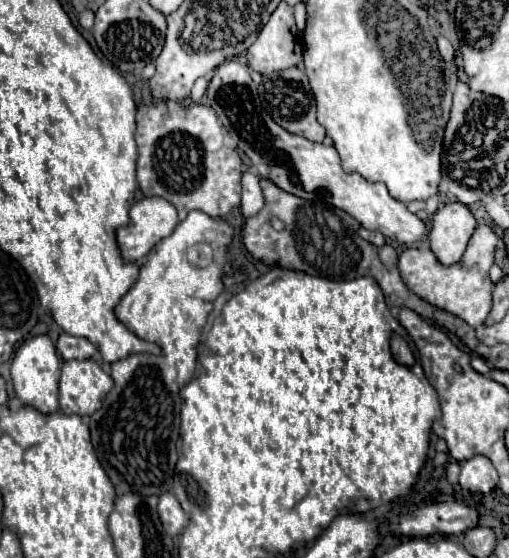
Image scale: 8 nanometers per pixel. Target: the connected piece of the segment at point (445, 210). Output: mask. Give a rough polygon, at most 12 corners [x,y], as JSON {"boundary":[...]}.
{"boundary":[[461,202],[435,212],[429,242],[441,264],[461,260],[477,220]]}

